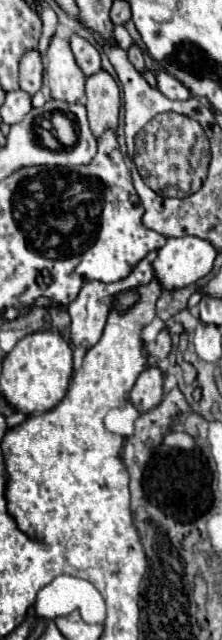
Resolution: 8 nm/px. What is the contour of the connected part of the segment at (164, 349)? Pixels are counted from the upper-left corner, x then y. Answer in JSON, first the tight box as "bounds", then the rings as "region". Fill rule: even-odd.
{"bounds":[147,327,171,359],"region":[[[163,327],[159,331],[157,339],[147,345],[147,353],[153,355],[153,357],[157,357],[157,359],[163,359],[163,357],[167,357],[169,351],[171,351],[171,335],[169,335],[169,329]]]}

